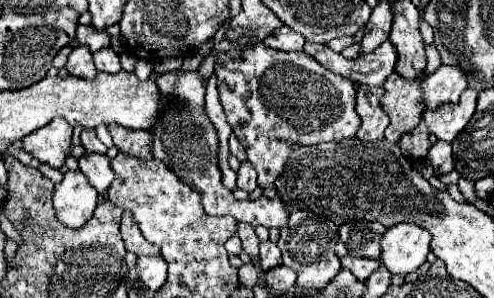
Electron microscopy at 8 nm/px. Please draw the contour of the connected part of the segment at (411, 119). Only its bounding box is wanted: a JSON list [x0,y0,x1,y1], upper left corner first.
[380,73,424,143]

